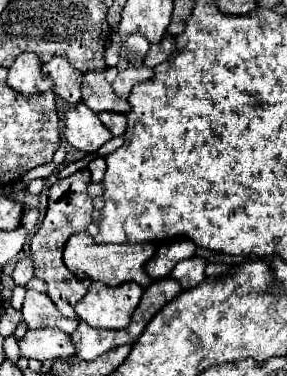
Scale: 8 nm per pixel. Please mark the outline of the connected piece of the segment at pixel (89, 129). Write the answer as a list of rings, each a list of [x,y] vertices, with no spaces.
[[[77,103],[65,115],[65,139],[79,151],[95,153],[113,139],[111,131],[99,121],[97,113],[85,103]]]

